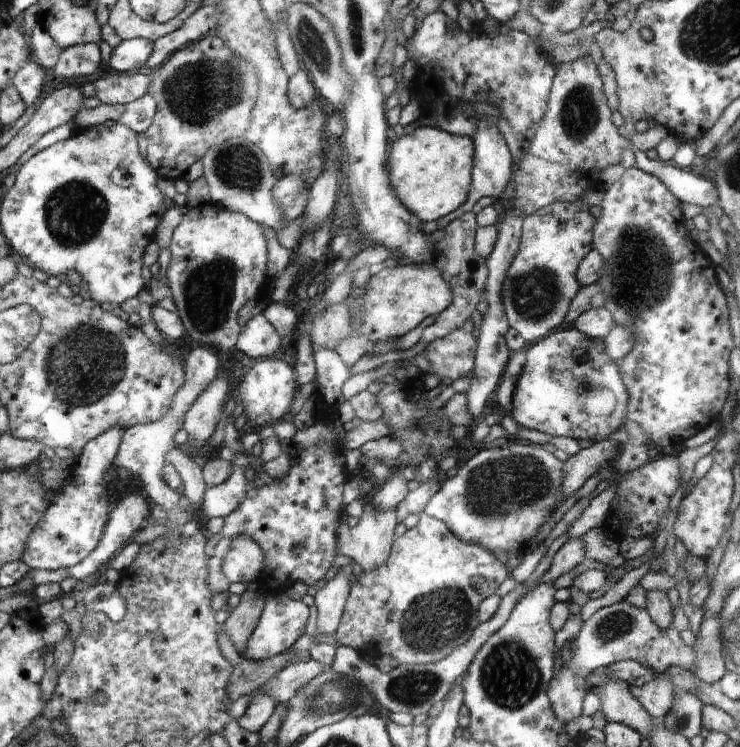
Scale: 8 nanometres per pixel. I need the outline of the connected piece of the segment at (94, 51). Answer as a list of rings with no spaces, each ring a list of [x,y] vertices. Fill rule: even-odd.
[[[96,43],[74,45],[63,49],[53,71],[62,78],[86,78],[98,70],[101,61]]]

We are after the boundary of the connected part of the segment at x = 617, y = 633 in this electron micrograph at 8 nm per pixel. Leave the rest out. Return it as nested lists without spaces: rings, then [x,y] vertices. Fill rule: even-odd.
[[[620,601],[607,607],[598,609],[593,615],[584,615],[581,628],[576,638],[571,640],[574,642],[572,659],[568,664],[563,663],[561,670],[555,673],[549,682],[547,690],[548,698],[551,702],[551,709],[555,717],[564,725],[576,720],[578,716],[583,714],[583,700],[588,690],[586,678],[593,670],[602,669],[605,666],[616,663],[617,661],[633,660],[638,661],[645,667],[654,670],[657,674],[668,670],[669,667],[686,668],[691,665],[694,653],[692,649],[684,642],[681,642],[679,632],[674,627],[668,627],[663,634],[659,626],[651,619],[646,609],[638,608],[631,605],[628,601]]]

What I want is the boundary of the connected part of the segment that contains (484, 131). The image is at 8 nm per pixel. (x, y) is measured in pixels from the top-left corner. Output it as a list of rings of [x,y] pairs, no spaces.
[[[479,118],[477,133],[472,137],[475,142],[475,157],[472,169],[472,184],[469,197],[454,212],[442,216],[438,221],[439,229],[444,229],[450,222],[462,217],[464,214],[471,212],[473,206],[482,198],[482,196],[493,196],[496,201],[507,189],[513,175],[513,158],[509,151],[508,145],[502,134],[497,129],[491,118]]]

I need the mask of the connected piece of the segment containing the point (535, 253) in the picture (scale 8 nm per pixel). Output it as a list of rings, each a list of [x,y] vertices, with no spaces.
[[[582,198],[571,203],[554,201],[523,218],[519,249],[502,281],[501,299],[509,325],[524,338],[527,345],[543,339],[550,334],[550,330],[562,324],[572,299],[581,287],[575,272],[580,261],[593,249],[595,218],[589,207]]]

